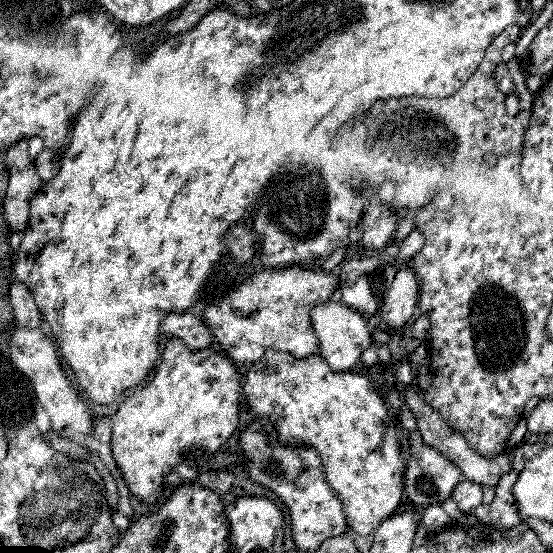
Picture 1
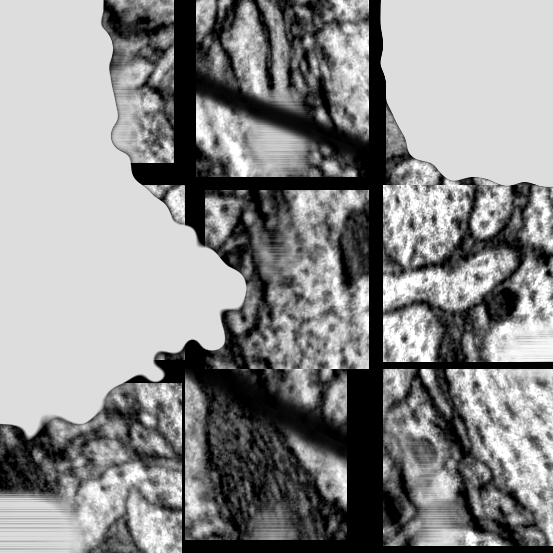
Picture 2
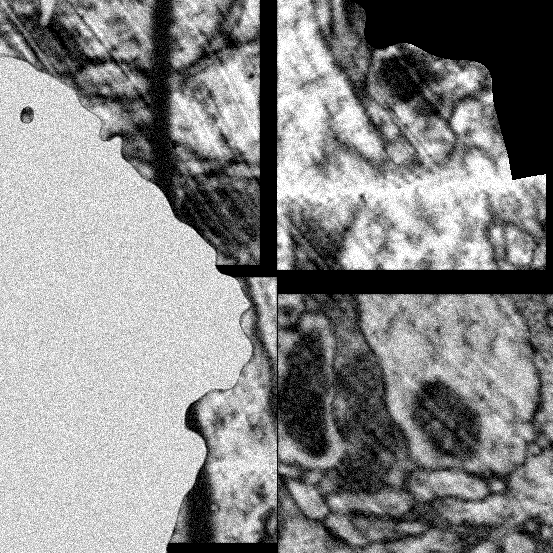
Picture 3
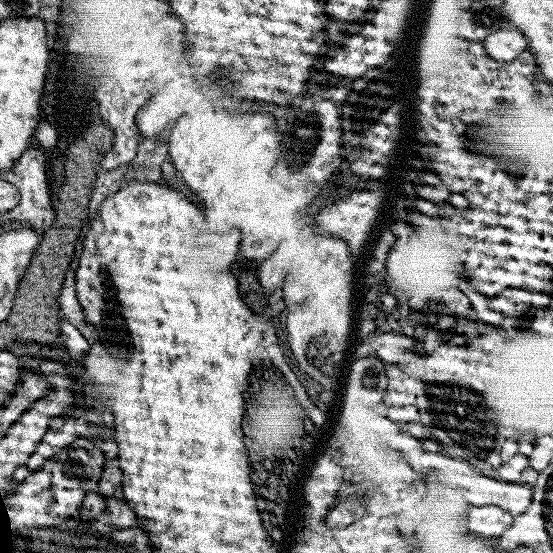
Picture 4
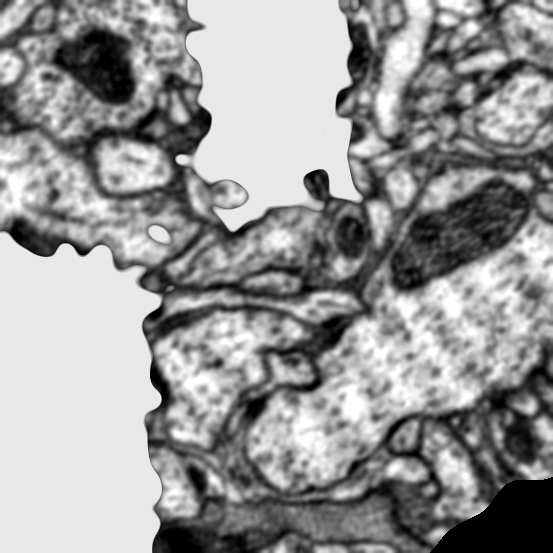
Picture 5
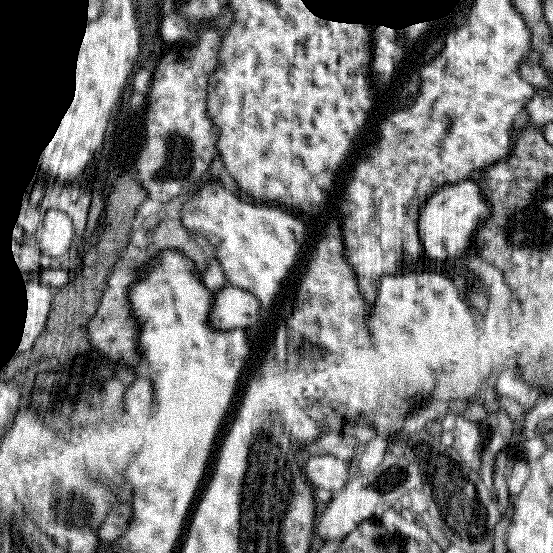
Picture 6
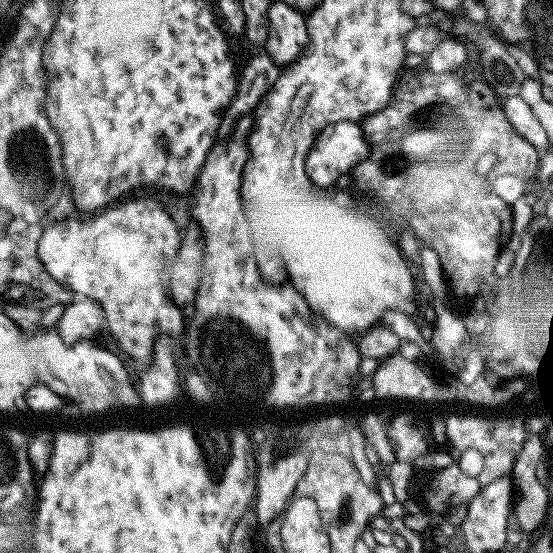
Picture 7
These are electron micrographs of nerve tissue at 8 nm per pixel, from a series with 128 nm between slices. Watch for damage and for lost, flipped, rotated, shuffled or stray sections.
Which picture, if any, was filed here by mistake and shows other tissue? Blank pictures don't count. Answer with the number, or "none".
3

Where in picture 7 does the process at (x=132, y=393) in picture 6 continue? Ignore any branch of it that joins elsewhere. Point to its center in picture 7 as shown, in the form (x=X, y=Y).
(x=42, y=400)

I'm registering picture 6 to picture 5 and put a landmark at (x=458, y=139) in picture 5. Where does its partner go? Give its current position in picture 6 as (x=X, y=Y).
(x=358, y=544)

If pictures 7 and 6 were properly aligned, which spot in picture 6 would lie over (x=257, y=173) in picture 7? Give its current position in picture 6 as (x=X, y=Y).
(x=364, y=234)

